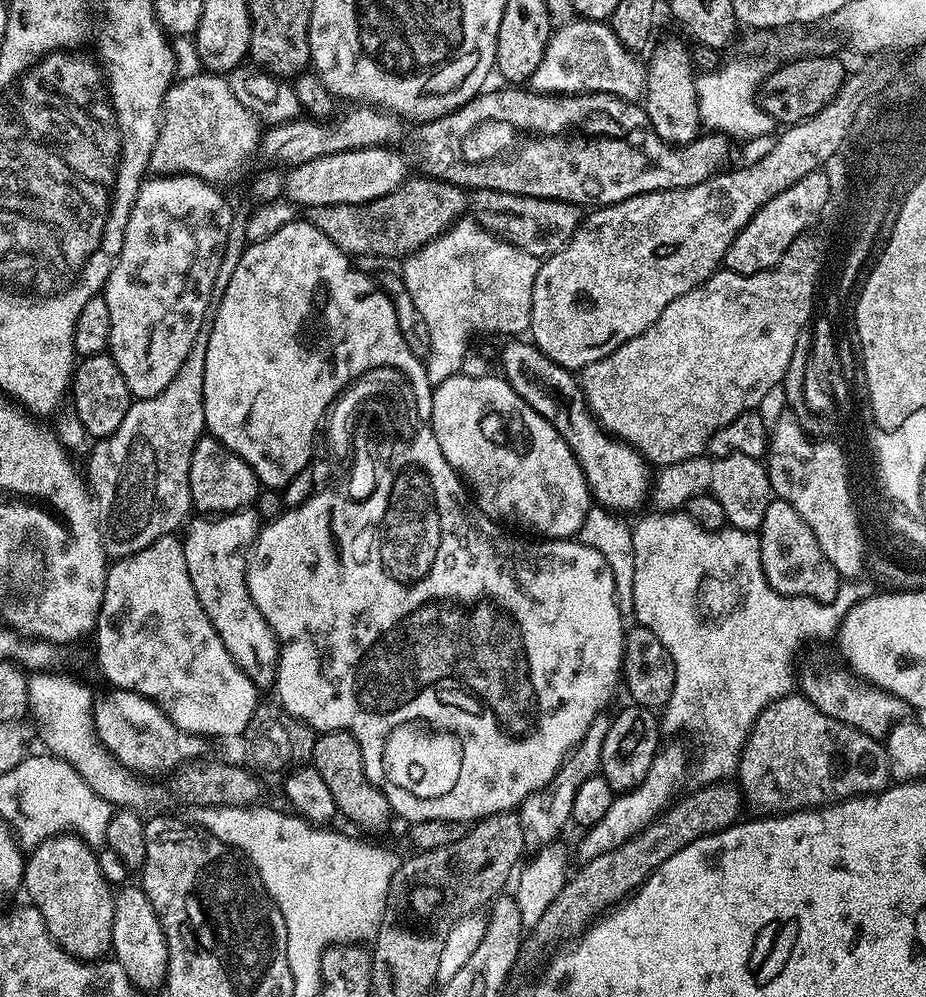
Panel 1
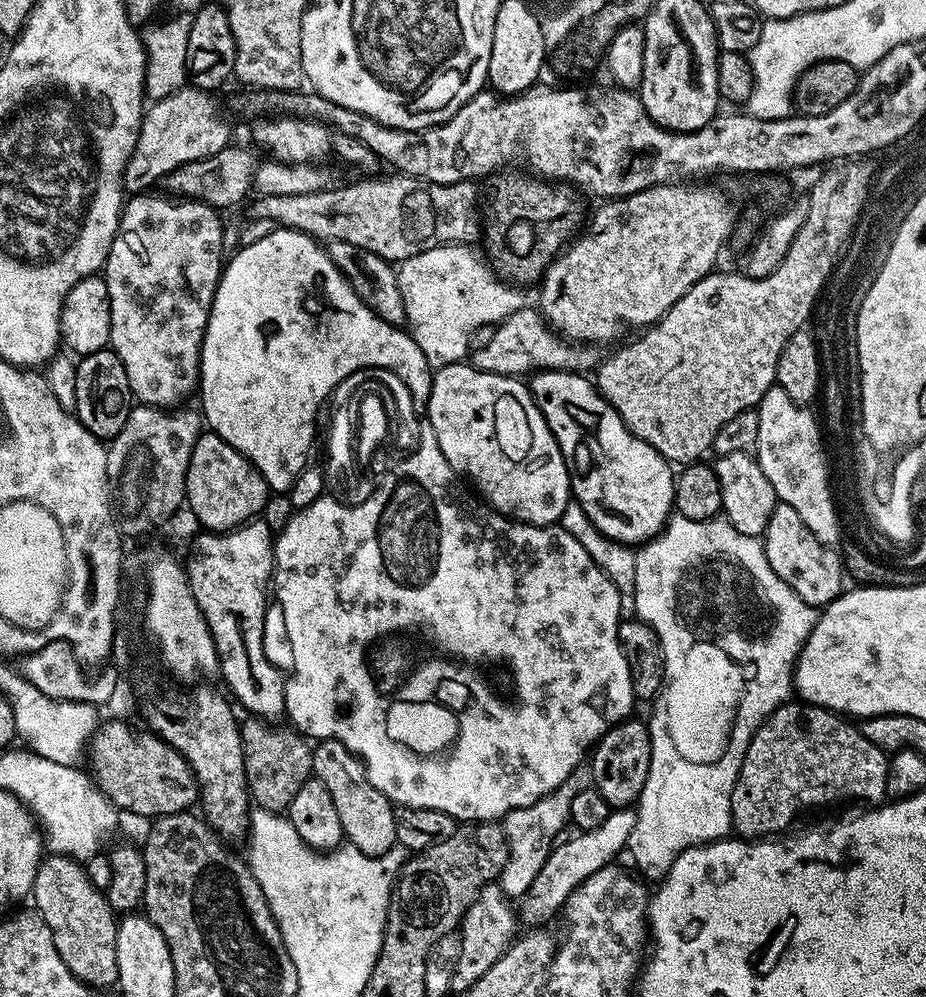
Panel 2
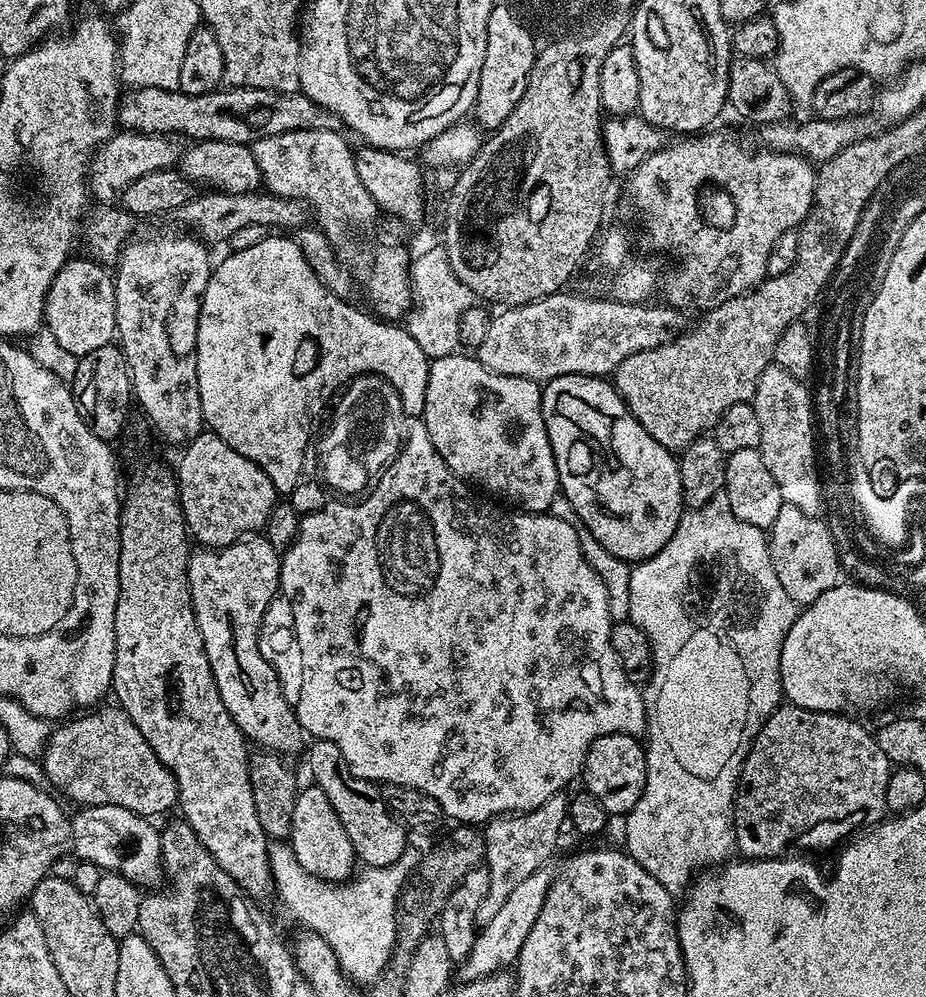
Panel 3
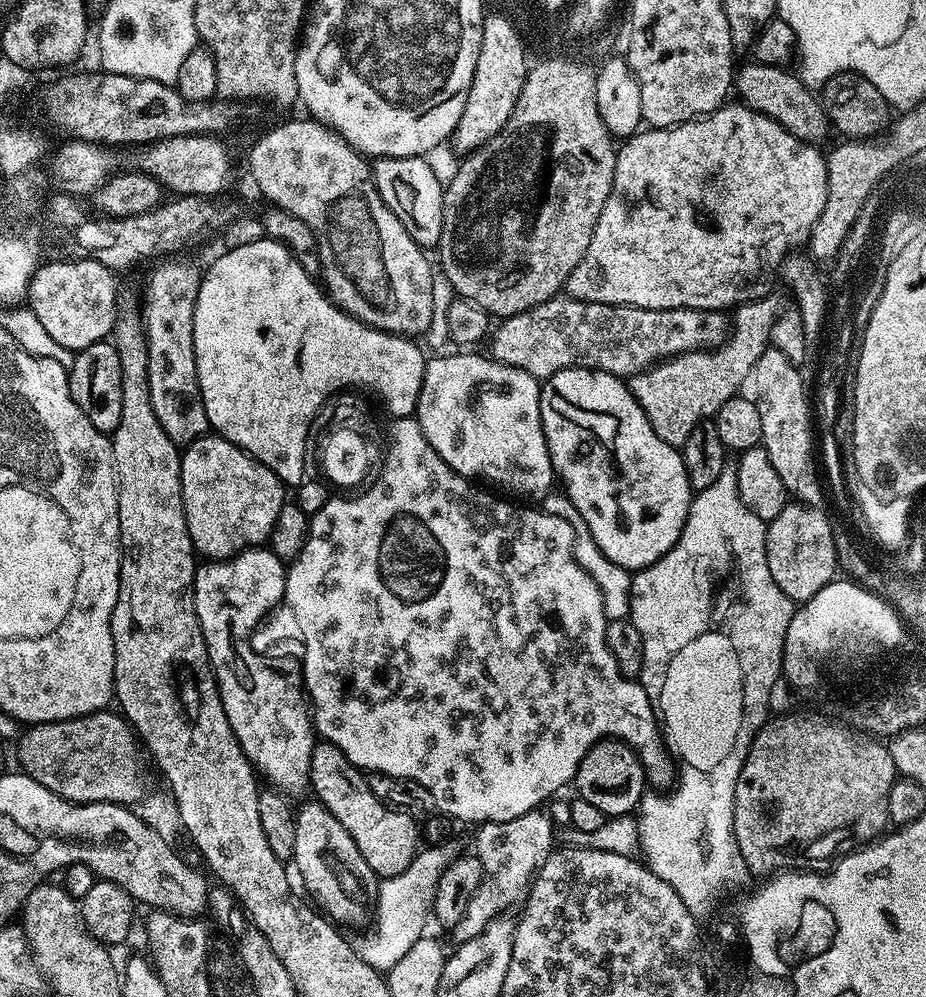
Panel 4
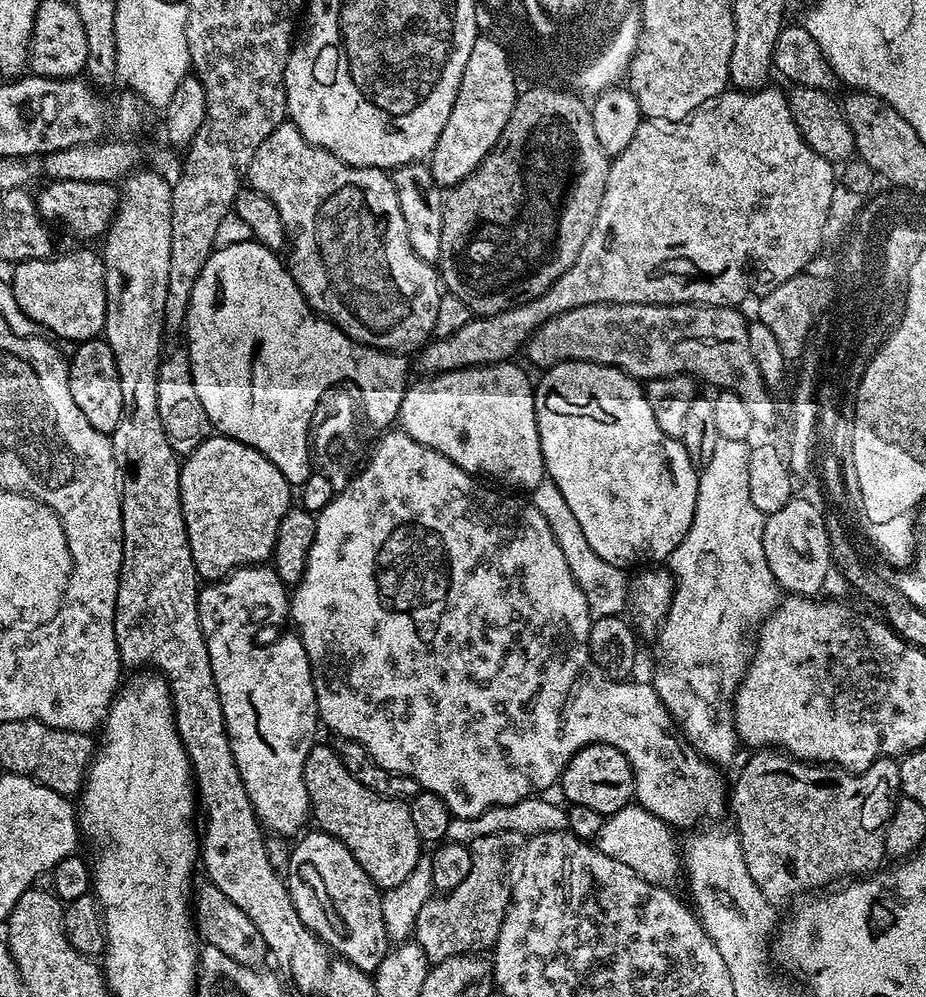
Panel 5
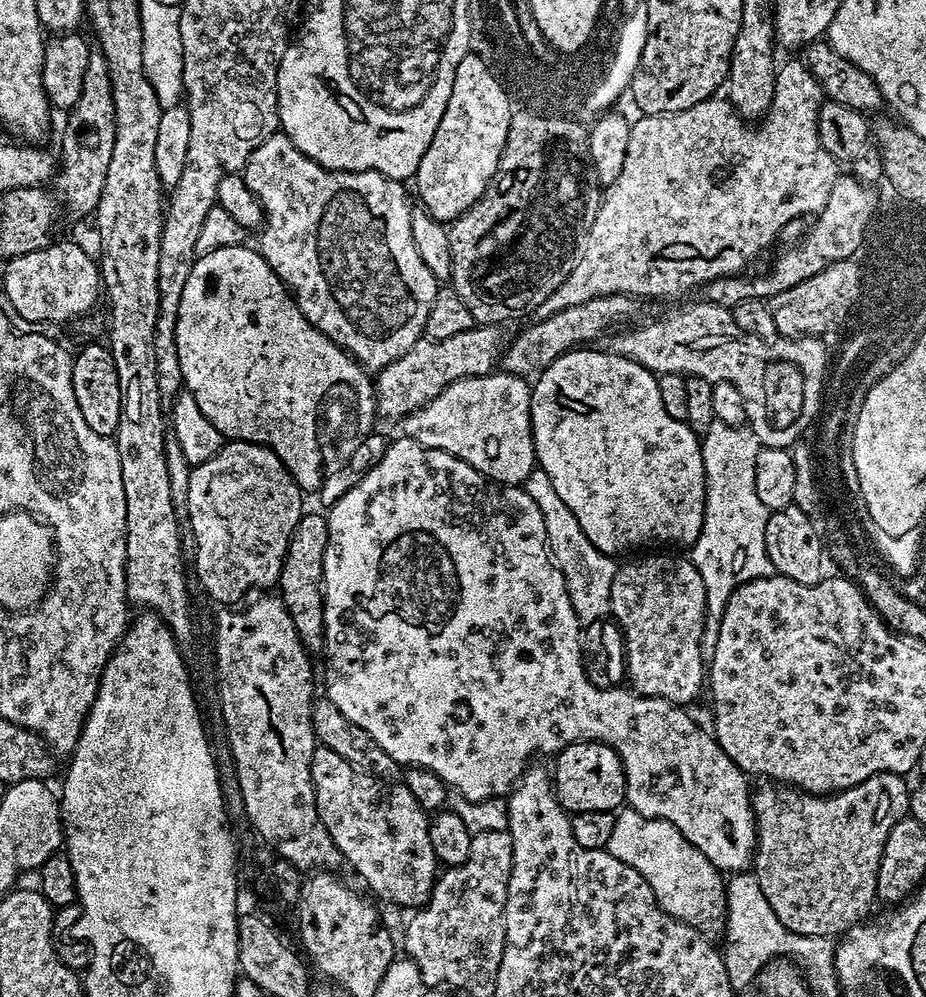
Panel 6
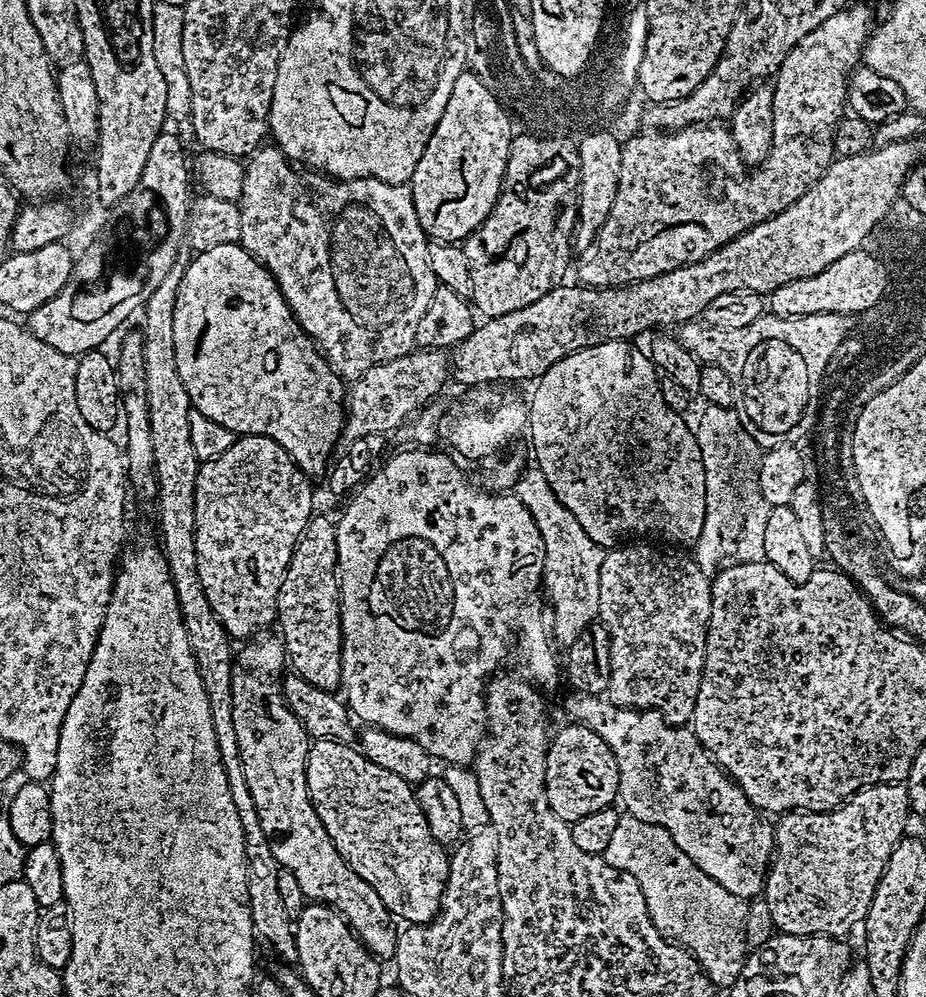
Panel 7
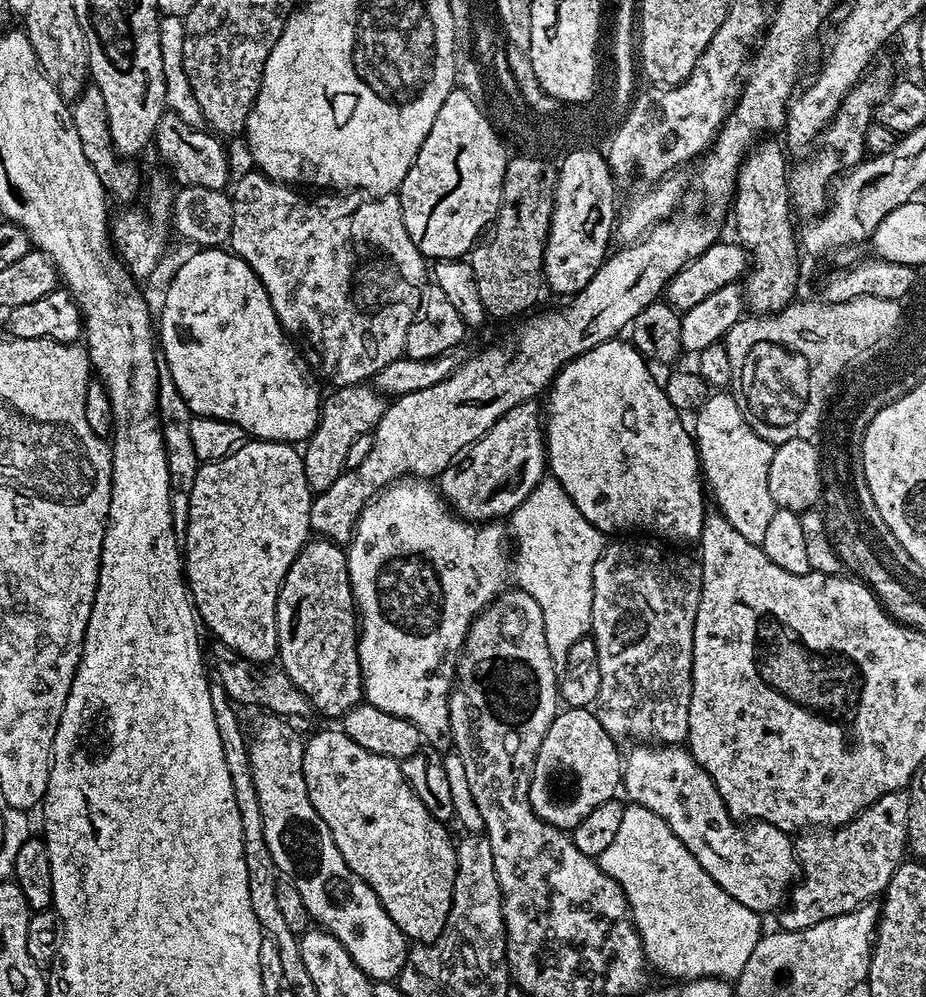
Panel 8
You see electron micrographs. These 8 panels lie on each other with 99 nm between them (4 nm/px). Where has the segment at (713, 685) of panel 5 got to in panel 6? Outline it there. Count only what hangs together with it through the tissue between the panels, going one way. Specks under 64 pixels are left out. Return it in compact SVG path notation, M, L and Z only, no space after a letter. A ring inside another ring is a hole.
M713 420L700 442L704 463L704 521L696 543L691 545L690 559L706 582L708 614L704 644L708 646L716 642L720 619L736 585L774 572L766 554L766 522L770 511L756 493L756 460L761 447L751 428L728 426L721 420Z

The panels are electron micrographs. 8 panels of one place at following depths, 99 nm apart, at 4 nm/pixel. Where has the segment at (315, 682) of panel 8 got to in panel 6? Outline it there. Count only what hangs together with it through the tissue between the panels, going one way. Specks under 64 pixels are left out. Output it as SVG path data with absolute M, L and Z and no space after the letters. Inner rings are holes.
M305 511L288 543L284 565L278 581L278 595L298 630L298 638L309 653L316 654L324 647L324 555L328 537L328 517L323 511Z

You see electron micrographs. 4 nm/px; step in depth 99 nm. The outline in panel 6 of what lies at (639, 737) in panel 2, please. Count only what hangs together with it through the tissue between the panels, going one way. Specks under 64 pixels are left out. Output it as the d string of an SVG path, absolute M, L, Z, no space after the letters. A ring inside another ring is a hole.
M581 740L578 744L567 744L561 752L556 753L554 763L556 763L556 772L554 768L556 800L562 805L565 812L569 814L582 810L606 810L611 812L619 809L625 803L624 767L620 761L620 756L609 744L602 744L599 740Z

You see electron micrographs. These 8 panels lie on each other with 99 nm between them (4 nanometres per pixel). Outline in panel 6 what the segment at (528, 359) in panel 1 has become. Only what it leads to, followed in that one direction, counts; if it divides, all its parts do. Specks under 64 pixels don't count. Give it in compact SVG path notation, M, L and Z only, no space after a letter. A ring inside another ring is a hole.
M581 346L570 352L563 352L560 357L543 372L535 377L531 385L532 401L530 414L532 415L532 441L536 447L536 462L540 469L549 476L550 483L566 506L570 506L570 514L578 518L578 526L594 542L599 552L615 557L616 552L624 552L627 548L636 548L639 544L648 544L657 540L664 544L667 540L681 540L685 546L696 543L698 534L702 530L704 521L704 463L700 449L701 437L692 431L691 426L679 416L666 414L666 406L662 406L662 390L657 373L646 370L638 362L628 356L619 356L617 352L605 350L599 352L596 346Z

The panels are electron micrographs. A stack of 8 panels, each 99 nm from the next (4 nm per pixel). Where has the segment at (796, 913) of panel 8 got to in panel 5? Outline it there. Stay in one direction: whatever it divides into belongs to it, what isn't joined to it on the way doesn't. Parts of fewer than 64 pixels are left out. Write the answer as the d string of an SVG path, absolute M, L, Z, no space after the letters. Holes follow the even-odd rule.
M756 750L751 755L752 757L741 766L740 773L736 776L736 781L733 784L731 781L730 816L732 812L733 818L736 819L734 832L740 838L742 854L746 862L746 870L750 870L750 878L754 878L754 886L758 886L758 890L762 890L762 894L766 894L766 898L771 904L781 906L780 904L786 903L787 900L793 899L792 901L795 901L805 894L812 894L817 890L827 889L829 886L835 885L845 878L863 877L865 874L871 874L877 871L885 863L884 843L886 842L886 826L888 825L888 819L892 813L892 805L894 803L892 788L894 792L894 786L899 785L900 782L900 766L895 759L881 758L876 760L864 772L845 772L843 768L829 766L827 764L795 760L787 752L781 752L779 750Z

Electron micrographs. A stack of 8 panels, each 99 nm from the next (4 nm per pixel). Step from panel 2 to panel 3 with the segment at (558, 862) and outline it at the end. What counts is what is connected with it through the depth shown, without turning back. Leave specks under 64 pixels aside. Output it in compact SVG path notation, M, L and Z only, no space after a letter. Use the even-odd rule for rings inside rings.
M545 866L534 870L534 874L530 874L530 878L523 880L511 892L510 898L506 898L502 910L498 910L498 914L494 914L494 918L490 918L490 922L479 929L470 954L465 958L464 963L459 965L458 976L461 981L477 980L501 971L505 966L515 965L522 950L522 942L526 942L534 922L538 922L542 902L546 902L546 894L550 890L554 875L553 869L550 869L551 867Z

